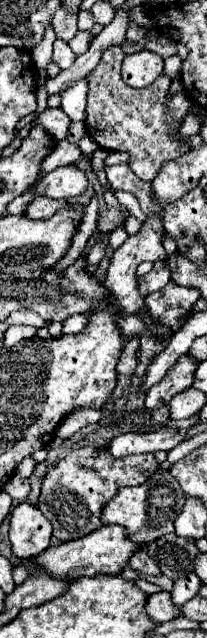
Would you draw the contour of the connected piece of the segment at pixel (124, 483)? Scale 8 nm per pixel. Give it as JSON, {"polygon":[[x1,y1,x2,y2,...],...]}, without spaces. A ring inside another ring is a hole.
{"polygon":[[84,445,82,449,68,453,64,459,48,467,48,473,42,481,42,493,38,497,38,509,52,523,52,535,58,541,72,541,102,527,100,513,104,505,118,493,118,489,142,485,158,469,160,463,156,461,154,453,116,459,108,453,108,449]]}

